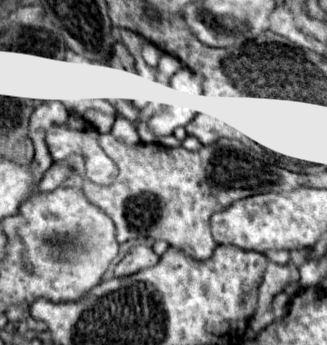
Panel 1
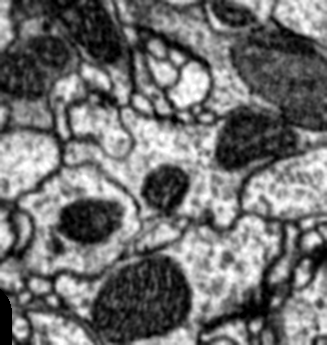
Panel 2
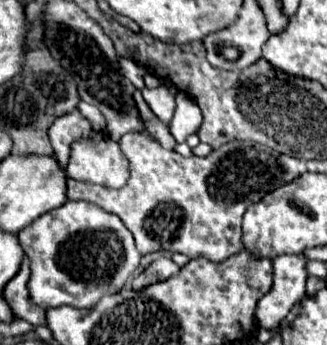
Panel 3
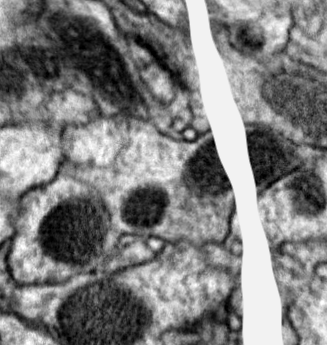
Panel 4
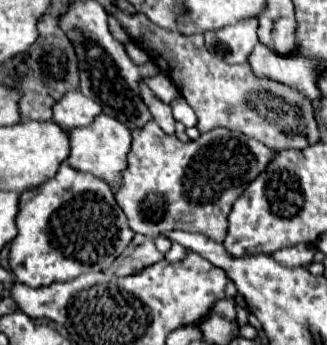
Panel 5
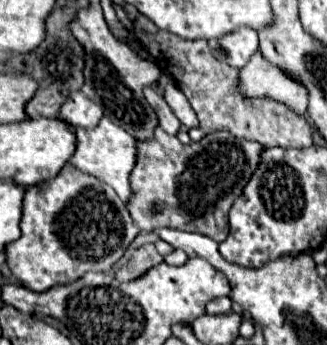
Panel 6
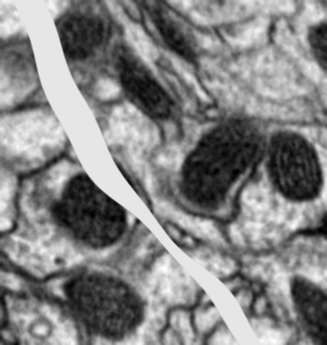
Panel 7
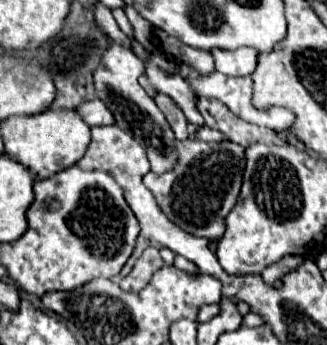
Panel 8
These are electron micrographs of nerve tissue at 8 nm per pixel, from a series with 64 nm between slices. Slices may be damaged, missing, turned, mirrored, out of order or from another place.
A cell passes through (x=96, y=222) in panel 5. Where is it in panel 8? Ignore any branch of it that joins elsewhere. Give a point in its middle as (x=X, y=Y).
(x=81, y=228)

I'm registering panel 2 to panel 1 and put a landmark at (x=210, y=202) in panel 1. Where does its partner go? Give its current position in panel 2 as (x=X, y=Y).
(x=230, y=172)

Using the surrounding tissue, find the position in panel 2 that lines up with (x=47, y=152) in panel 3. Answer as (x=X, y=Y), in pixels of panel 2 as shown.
(x=51, y=118)

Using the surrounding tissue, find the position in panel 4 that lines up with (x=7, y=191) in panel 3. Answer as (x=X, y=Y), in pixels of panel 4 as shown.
(x=0, y=163)

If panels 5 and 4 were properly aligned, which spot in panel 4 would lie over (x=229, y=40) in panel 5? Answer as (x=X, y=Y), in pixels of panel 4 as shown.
(x=258, y=37)

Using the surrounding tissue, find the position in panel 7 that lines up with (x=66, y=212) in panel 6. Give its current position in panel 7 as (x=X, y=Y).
(x=58, y=203)

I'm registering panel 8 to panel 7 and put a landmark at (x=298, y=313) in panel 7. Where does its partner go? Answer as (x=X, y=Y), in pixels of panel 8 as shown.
(x=286, y=334)

